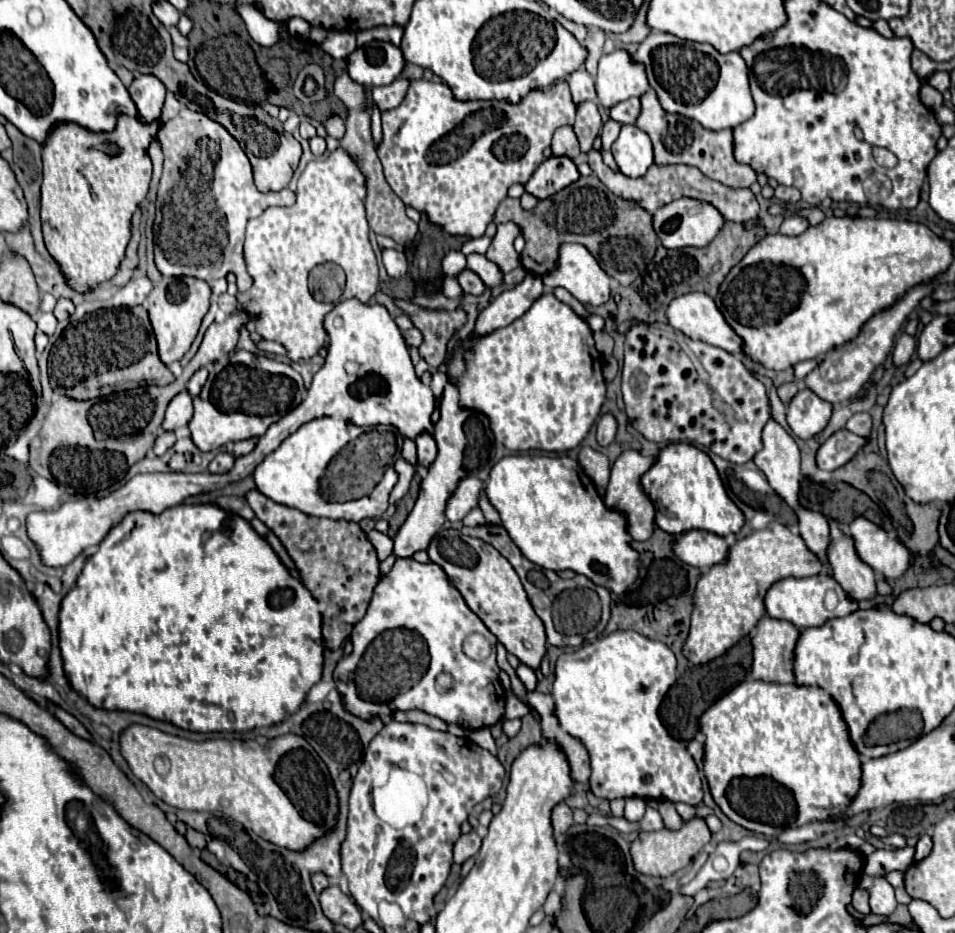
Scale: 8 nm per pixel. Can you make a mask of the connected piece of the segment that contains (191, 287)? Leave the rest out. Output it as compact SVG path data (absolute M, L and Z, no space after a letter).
M177 276L177 278L163 278L159 284L153 286L147 302L149 302L149 318L153 324L153 332L159 344L159 356L165 364L181 360L183 354L191 348L195 340L201 320L209 310L211 286L205 280L193 276Z

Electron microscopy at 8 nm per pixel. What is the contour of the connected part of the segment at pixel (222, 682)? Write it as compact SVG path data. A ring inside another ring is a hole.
M179 504L179 506L173 506L173 508L167 508L167 512L161 512L161 514L151 514L151 512L143 512L143 510L137 510L137 512L129 512L119 524L115 524L109 534L103 538L103 542L99 544L99 550L87 558L77 582L75 582L75 588L67 592L67 596L61 600L61 608L59 608L59 648L61 648L61 656L63 656L63 670L65 670L65 676L71 684L71 688L83 696L93 708L105 708L105 710L123 710L123 712L135 712L135 714L145 714L153 720L165 720L165 722L171 722L183 730L193 730L193 732L219 732L219 730L235 730L239 726L239 714L243 712L243 730L253 730L255 726L267 726L267 724L275 724L275 722L281 722L285 718L285 712L291 714L295 712L311 686L315 686L319 680L321 680L321 670L323 670L323 636L321 636L321 616L319 616L319 604L315 600L311 600L311 594L303 588L303 584L299 584L297 578L293 578L287 568L283 564L279 564L279 558L275 556L275 552L271 552L271 546L249 526L247 520L235 516L235 514L229 514L229 512L223 512L221 508L213 506L213 504ZM227 526L227 536L229 536L229 542L223 544L221 548L217 548L217 552L211 552L211 548L207 548L207 540L209 536L213 534L219 534L221 528Z

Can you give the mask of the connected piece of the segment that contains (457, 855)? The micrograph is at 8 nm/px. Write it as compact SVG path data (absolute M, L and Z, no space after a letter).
M469 832L469 834L463 834L457 842L455 842L455 850L453 850L453 862L457 864L463 864L467 858L475 856L481 848L481 838L477 836L477 832Z

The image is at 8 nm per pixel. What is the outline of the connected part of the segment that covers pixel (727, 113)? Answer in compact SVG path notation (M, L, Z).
M651 32L639 48L631 54L631 62L639 62L645 66L647 80L651 88L655 90L661 106L665 112L681 114L685 118L691 118L699 122L707 130L725 130L725 128L735 128L749 120L755 112L755 104L751 98L749 90L749 70L745 60L739 56L739 52L729 52L721 54L717 52L711 44L701 44L701 42L689 42L689 40L679 40L677 36L671 36L667 32Z

